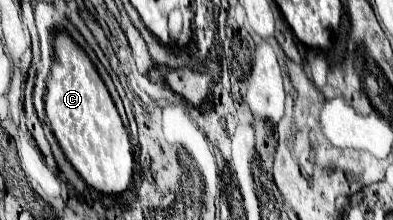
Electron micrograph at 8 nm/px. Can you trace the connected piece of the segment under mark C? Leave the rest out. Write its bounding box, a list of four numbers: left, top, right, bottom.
[44,32,134,194]

